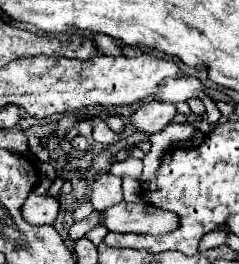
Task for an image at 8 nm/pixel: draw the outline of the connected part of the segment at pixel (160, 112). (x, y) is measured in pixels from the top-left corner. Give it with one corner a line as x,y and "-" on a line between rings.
146,101
144,105
140,105
134,115
130,117
130,123
148,135
160,133
174,117
176,107
170,103
160,103
160,101

